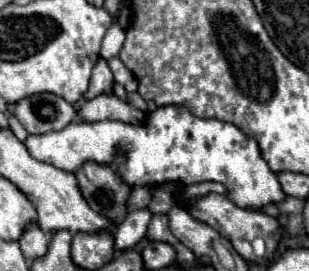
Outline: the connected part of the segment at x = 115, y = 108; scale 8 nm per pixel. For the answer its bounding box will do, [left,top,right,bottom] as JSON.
[78,95,146,125]

